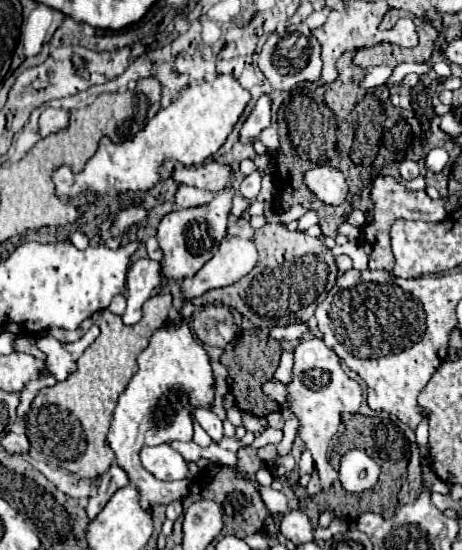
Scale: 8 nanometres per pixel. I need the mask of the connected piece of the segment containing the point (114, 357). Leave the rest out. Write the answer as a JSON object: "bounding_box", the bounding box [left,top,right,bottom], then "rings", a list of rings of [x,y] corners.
{"bounding_box":[27,293,171,479],"rings":[[[159,293],[145,301],[143,317],[135,325],[123,325],[121,317],[107,309],[93,315],[101,333],[77,359],[77,371],[73,371],[65,381],[41,389],[27,413],[27,431],[49,461],[57,459],[53,463],[61,469],[87,479],[95,479],[111,467],[115,455],[107,443],[107,431],[113,409],[129,379],[137,373],[137,355],[149,345],[153,331],[165,325],[169,309],[171,293]]]}

